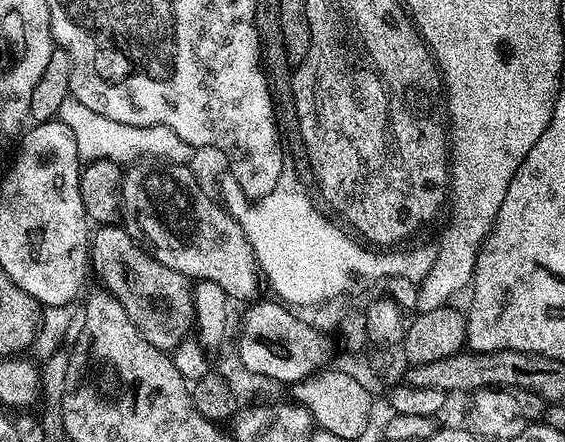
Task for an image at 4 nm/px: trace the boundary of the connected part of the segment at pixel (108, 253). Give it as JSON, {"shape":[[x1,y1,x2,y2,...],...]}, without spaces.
{"shape":[[100,224,90,234,90,270,93,275,100,277,100,282,105,291,111,297,126,308,126,316,134,320,134,328,150,344,154,344,160,350,168,352,175,348,186,335,193,329,194,315,192,312,192,291,189,279,184,278,174,268,166,268,166,264,158,264,149,251,145,250,139,243,133,241,128,231,120,224]]}

